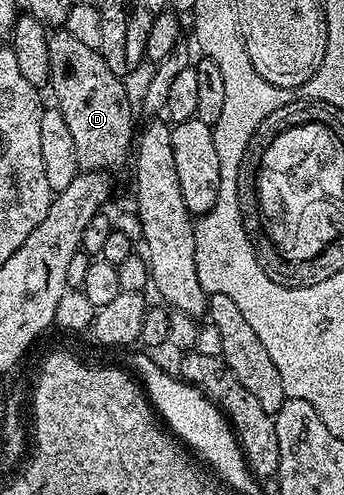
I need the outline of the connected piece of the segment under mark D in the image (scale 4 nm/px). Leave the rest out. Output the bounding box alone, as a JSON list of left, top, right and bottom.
[48,30,136,172]

